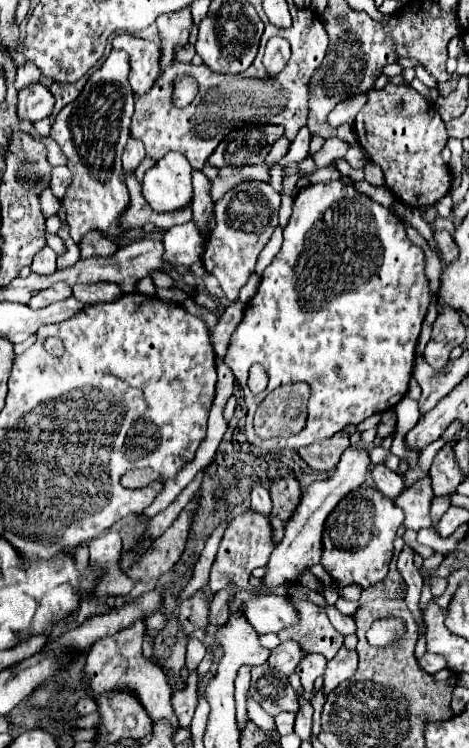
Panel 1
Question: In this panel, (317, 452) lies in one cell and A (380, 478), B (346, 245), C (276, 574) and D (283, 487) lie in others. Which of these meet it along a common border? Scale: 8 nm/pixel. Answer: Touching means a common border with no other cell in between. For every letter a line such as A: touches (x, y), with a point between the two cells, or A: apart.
A: apart
B: touches (319, 440)
C: touches (339, 459)
D: apart

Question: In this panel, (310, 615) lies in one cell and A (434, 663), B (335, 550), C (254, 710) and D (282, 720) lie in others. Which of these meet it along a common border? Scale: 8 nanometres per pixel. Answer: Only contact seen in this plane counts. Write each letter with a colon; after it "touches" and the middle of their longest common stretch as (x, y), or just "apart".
A: apart
B: apart
C: apart
D: apart

